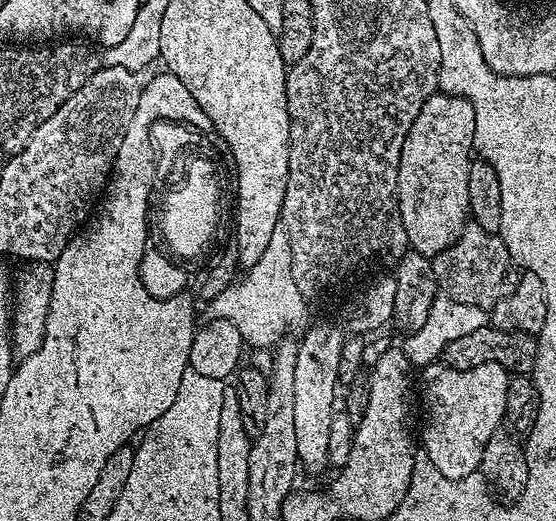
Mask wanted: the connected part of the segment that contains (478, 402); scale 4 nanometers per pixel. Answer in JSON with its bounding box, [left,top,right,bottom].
[421,363,509,481]

